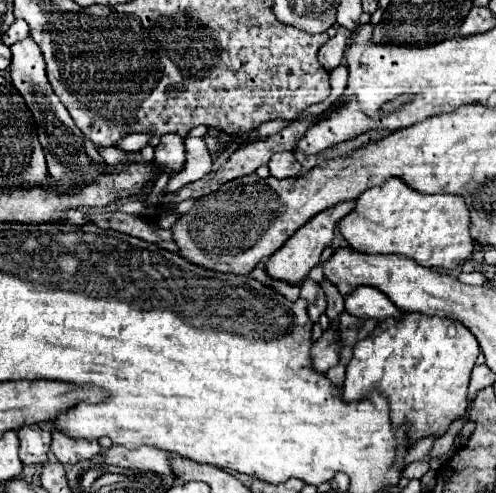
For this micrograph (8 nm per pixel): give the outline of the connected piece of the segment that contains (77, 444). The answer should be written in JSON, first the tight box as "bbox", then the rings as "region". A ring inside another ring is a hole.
{"bbox":[52,430,100,464],"region":[[[60,430],[52,432],[52,454],[62,464],[76,464],[80,460],[90,460],[96,454],[100,454],[100,444],[96,442],[82,442],[76,438],[70,438],[68,434],[62,434]]]}

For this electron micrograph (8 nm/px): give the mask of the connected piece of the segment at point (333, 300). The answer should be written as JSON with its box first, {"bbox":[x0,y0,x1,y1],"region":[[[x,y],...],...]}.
{"bbox":[322,282,344,320],"region":[[[324,282],[322,288],[324,288],[326,296],[328,296],[326,316],[328,316],[330,320],[338,320],[338,316],[344,312],[344,298],[342,298],[342,294],[334,288],[334,284],[330,284],[330,282]]]}

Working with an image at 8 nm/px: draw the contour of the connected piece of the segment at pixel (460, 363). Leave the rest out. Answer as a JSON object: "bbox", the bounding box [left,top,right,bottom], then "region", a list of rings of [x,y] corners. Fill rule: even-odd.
{"bbox":[342,312,480,442],"region":[[[404,312],[400,318],[382,320],[368,338],[360,340],[354,346],[354,356],[346,366],[342,396],[344,402],[354,402],[354,400],[362,400],[372,390],[380,390],[390,400],[390,418],[394,426],[410,422],[410,434],[408,434],[410,442],[418,442],[420,438],[430,434],[442,436],[450,428],[450,424],[466,412],[470,372],[476,364],[478,354],[480,354],[480,346],[474,334],[458,320]]]}

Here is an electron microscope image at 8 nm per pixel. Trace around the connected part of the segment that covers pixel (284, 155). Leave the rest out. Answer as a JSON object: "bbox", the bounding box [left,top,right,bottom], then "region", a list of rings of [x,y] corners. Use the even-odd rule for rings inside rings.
{"bbox":[268,152,302,178],"region":[[[278,152],[270,158],[268,168],[274,178],[292,178],[292,176],[300,174],[302,164],[294,158],[292,152]]]}

